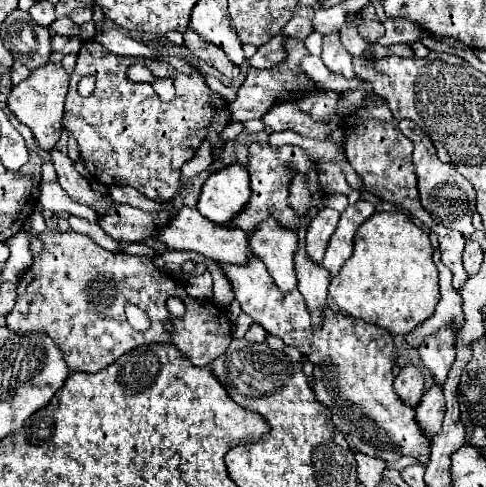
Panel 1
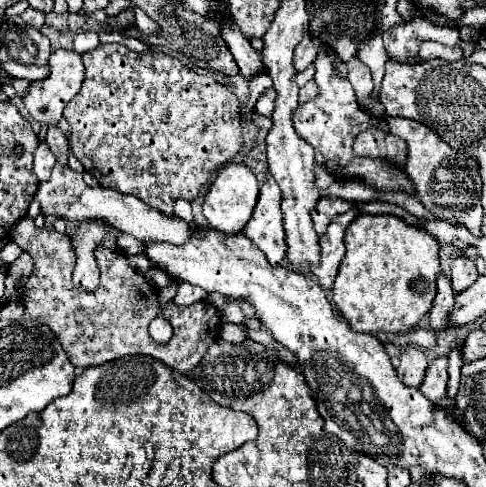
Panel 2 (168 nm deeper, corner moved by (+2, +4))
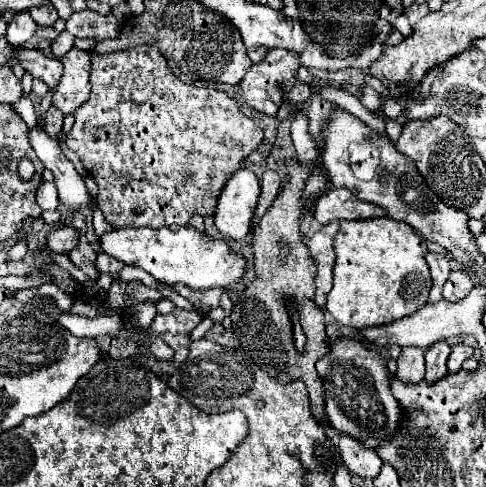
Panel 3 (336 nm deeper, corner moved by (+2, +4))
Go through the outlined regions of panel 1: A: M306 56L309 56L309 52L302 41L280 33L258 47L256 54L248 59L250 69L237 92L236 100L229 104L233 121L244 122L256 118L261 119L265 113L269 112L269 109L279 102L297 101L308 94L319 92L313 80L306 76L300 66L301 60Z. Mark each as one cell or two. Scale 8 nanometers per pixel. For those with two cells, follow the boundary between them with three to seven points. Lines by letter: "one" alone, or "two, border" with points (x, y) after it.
A: two, border (287, 37), (284, 40), (283, 60), (272, 68), (250, 67)

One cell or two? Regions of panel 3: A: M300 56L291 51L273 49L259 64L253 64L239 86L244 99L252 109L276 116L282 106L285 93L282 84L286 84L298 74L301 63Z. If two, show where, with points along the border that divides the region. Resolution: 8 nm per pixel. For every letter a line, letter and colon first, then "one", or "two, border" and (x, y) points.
A: one

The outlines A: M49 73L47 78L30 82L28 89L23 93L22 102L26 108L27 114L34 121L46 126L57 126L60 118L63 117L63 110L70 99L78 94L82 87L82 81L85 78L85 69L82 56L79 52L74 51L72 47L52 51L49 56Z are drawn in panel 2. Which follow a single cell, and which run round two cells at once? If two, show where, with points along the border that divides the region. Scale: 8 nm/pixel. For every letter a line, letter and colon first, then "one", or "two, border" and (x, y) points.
A: one

